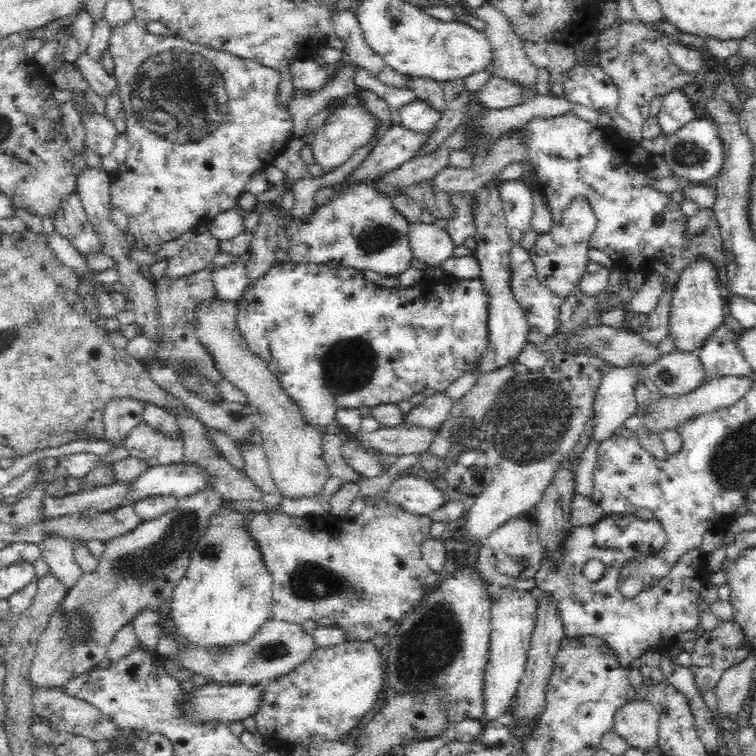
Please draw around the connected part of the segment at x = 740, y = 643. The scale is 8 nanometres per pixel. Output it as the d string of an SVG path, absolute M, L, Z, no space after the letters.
M732 621L721 622L713 630L704 631L698 640L695 641L694 650L692 650L691 673L695 678L696 686L699 690L702 688L715 688L726 668L730 668L746 660L752 647L746 641L742 628Z

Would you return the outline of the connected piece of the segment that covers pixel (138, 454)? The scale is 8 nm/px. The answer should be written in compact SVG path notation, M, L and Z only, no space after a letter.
M142 420L126 434L122 446L130 452L130 457L143 460L153 467L182 463L183 444L181 432L165 434Z

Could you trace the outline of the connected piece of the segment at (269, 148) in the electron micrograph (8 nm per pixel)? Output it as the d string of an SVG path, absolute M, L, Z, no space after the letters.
M136 18L111 30L109 49L115 64L112 76L117 82L117 93L122 99L122 106L126 113L126 135L129 143L126 161L120 164L116 172L110 175L112 178L110 186L111 203L128 216L129 232L136 241L140 240L144 243L146 252L156 254L156 252L160 252L164 242L180 238L184 233L205 224L207 220L214 218L216 214L220 214L228 208L238 207L238 198L244 192L248 180L267 169L277 158L276 156L282 153L290 140L293 139L293 118L288 114L287 106L278 103L281 72L264 66L258 61L243 59L224 50L202 46L198 42L187 41L185 38L174 36L172 33L150 34L144 29L143 22Z

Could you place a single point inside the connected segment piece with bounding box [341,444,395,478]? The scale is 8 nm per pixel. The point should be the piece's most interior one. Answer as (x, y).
(368, 464)

